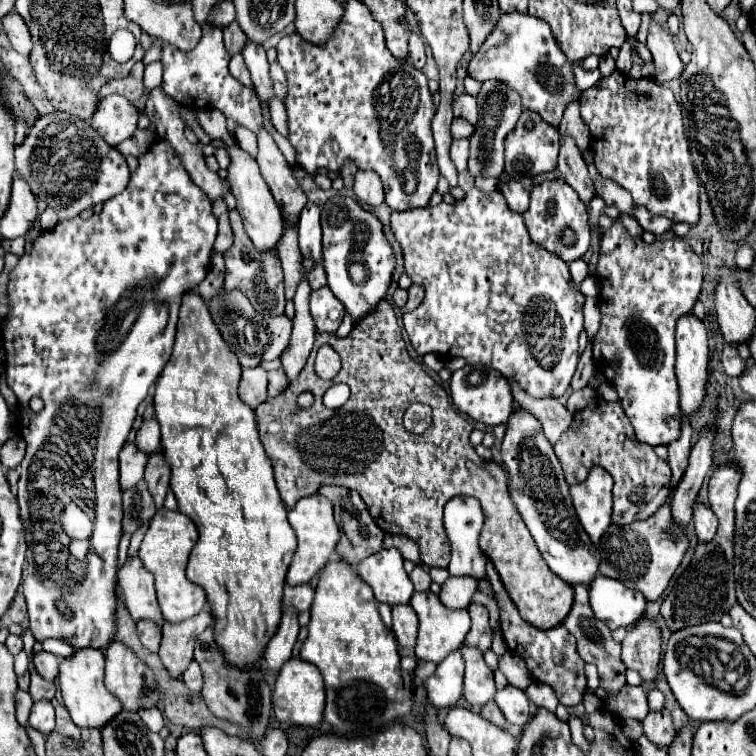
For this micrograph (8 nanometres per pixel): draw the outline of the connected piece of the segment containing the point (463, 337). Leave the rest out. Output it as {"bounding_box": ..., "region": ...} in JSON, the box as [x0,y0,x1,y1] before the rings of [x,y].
{"bounding_box":[392,187,584,399],"region":[[[472,187],[466,193],[466,199],[456,201],[454,205],[440,203],[436,207],[412,209],[412,211],[402,211],[402,213],[394,211],[392,213],[392,231],[394,231],[396,239],[402,245],[406,273],[410,275],[410,279],[414,283],[420,283],[420,285],[426,287],[424,301],[414,311],[404,313],[404,327],[406,327],[406,333],[408,333],[408,337],[412,341],[412,347],[416,349],[418,355],[436,353],[440,357],[464,357],[468,363],[488,365],[488,367],[500,371],[508,381],[518,381],[532,397],[538,397],[538,399],[542,399],[542,397],[560,397],[570,387],[572,375],[574,375],[576,365],[578,365],[578,335],[580,335],[582,323],[584,323],[582,321],[584,295],[578,291],[576,283],[572,281],[568,265],[560,257],[548,253],[544,247],[532,243],[532,239],[530,239],[530,235],[524,227],[522,215],[508,209],[506,199],[504,199],[504,195],[500,195],[498,189],[492,191],[492,193],[484,193],[476,187]]]}

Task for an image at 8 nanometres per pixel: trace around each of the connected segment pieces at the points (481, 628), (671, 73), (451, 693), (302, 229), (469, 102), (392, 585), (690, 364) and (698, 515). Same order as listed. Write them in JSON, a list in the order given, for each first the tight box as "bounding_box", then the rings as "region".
[{"bounding_box":[466,605,492,651],"region":[[[470,605],[468,613],[472,617],[472,629],[466,635],[466,643],[478,647],[480,651],[488,651],[492,645],[492,629],[488,625],[488,609],[484,605]]]},{"bounding_box":[648,19,684,83],"region":[[[650,19],[648,27],[648,49],[652,51],[656,73],[654,81],[664,83],[664,79],[676,79],[684,71],[684,63],[680,61],[676,49],[674,49],[674,39],[668,31],[664,31],[656,21]]]},{"bounding_box":[426,651,464,707],"region":[[[452,651],[426,681],[428,699],[438,707],[454,707],[462,697],[464,679],[464,659],[460,651]]]},{"bounding_box":[298,201,322,263],"region":[[[312,201],[306,203],[306,207],[300,213],[300,225],[298,225],[298,239],[300,239],[300,251],[306,257],[312,257],[320,263],[322,255],[322,231],[320,231],[320,207]]]},{"bounding_box":[454,95,478,129],"region":[[[458,95],[454,99],[454,115],[466,119],[468,123],[472,123],[472,127],[476,129],[476,119],[478,119],[478,107],[476,107],[476,99],[472,95]]]},{"bounding_box":[356,549,414,605],"region":[[[382,549],[376,555],[360,561],[356,565],[356,573],[364,583],[372,587],[376,601],[388,605],[408,603],[414,587],[402,563],[404,559],[398,549]]]},{"bounding_box":[676,315,710,417],"region":[[[684,315],[678,325],[676,325],[676,377],[678,377],[678,387],[680,387],[680,407],[686,417],[696,415],[702,409],[702,401],[706,397],[706,387],[708,387],[708,359],[710,359],[710,349],[708,349],[708,333],[706,325],[696,319],[694,315]]]},{"bounding_box":[694,503,718,543],"region":[[[696,503],[694,505],[694,527],[696,527],[698,543],[710,543],[714,539],[714,535],[716,535],[718,519],[710,509]]]}]

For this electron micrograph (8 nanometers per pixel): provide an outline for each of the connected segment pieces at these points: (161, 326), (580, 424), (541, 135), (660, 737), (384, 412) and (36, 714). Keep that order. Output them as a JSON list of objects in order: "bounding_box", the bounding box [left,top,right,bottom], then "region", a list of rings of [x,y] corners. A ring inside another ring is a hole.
[{"bounding_box":[2,139,218,651],"region":[[[166,139],[156,141],[150,151],[138,157],[138,167],[130,175],[128,187],[120,195],[106,201],[102,213],[94,213],[86,221],[80,217],[66,219],[54,229],[42,231],[32,243],[26,259],[22,255],[8,281],[8,299],[12,309],[2,331],[6,383],[18,397],[20,435],[26,439],[26,455],[20,463],[18,497],[28,497],[28,491],[52,491],[52,475],[90,477],[96,491],[96,518],[86,558],[90,571],[86,571],[84,577],[80,575],[80,579],[76,577],[72,583],[56,583],[52,579],[42,579],[40,575],[26,575],[26,581],[22,583],[32,635],[38,641],[48,637],[64,639],[74,647],[74,651],[88,647],[104,651],[104,647],[114,641],[116,565],[118,543],[122,537],[118,453],[128,439],[138,405],[144,401],[150,385],[156,383],[160,371],[170,359],[178,322],[176,309],[180,309],[182,295],[196,289],[206,277],[206,267],[214,249],[218,223],[212,215],[212,201],[192,183],[186,169],[176,167],[176,163],[178,157],[170,143]],[[176,259],[180,259],[186,267],[180,275],[178,265],[174,265]],[[92,373],[96,373],[98,385],[94,389],[84,389]],[[30,397],[42,397],[44,409],[40,413],[30,409]]]},{"bounding_box":[554,399,670,525],"region":[[[594,399],[584,407],[584,411],[576,411],[568,431],[554,445],[556,457],[566,473],[566,483],[576,485],[585,481],[592,467],[604,467],[612,479],[613,512],[612,522],[616,525],[628,525],[638,519],[648,519],[654,515],[670,487],[670,467],[662,461],[652,447],[640,443],[634,435],[630,419],[624,415],[620,403],[608,403],[604,399]]]},{"bounding_box":[506,111,560,177],"region":[[[522,111],[516,127],[506,137],[506,173],[510,177],[536,177],[556,169],[560,149],[560,133],[556,127],[544,123],[534,111]]]},{"bounding_box":[642,709,676,747],"region":[[[662,709],[662,711],[650,711],[648,717],[642,721],[642,727],[644,727],[644,735],[658,747],[668,747],[668,743],[672,743],[674,735],[676,735],[676,729],[672,725],[672,717],[670,717],[670,711],[668,709]]]},{"bounding_box":[256,301,574,629],"region":[[[384,301],[378,305],[376,311],[360,319],[348,337],[338,339],[330,333],[316,333],[314,349],[300,371],[300,375],[292,381],[288,391],[280,397],[262,403],[256,409],[256,421],[260,431],[260,441],[264,443],[266,455],[272,461],[278,491],[286,507],[294,507],[298,499],[314,495],[322,485],[342,485],[354,489],[364,499],[370,515],[374,517],[376,525],[386,533],[394,535],[408,535],[420,547],[422,561],[430,567],[448,567],[450,543],[444,531],[444,505],[448,499],[456,495],[472,495],[480,501],[484,511],[484,527],[480,533],[480,551],[492,561],[496,567],[500,581],[504,583],[510,599],[518,607],[524,621],[538,629],[552,629],[560,625],[568,611],[572,609],[574,589],[556,577],[548,565],[544,563],[526,523],[522,523],[516,505],[508,497],[508,473],[496,461],[486,461],[478,457],[476,449],[470,445],[470,433],[474,429],[474,421],[466,415],[462,417],[450,403],[448,393],[426,373],[426,369],[416,363],[408,351],[406,343],[400,333],[400,325],[394,313],[394,307]],[[322,345],[330,345],[342,359],[342,369],[330,381],[322,381],[314,373],[314,357]],[[334,383],[346,383],[350,387],[350,399],[340,409],[328,409],[322,405],[322,395]],[[304,391],[314,391],[314,407],[300,409],[298,395]],[[412,403],[428,403],[432,407],[432,423],[424,433],[406,431],[402,417]]]},{"bounding_box":[30,701,54,737],"region":[[[36,701],[32,705],[32,713],[30,713],[30,723],[32,727],[36,727],[44,737],[52,731],[54,727],[54,707],[50,705],[50,701]]]}]

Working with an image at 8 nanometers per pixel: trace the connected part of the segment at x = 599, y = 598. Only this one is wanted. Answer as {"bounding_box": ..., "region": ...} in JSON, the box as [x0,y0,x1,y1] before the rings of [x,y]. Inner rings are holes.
{"bounding_box":[590,575,646,631],"region":[[[598,575],[598,579],[594,579],[594,583],[590,585],[590,605],[594,615],[612,631],[618,627],[634,627],[646,615],[646,599],[640,591],[632,591],[630,587],[624,587],[624,583],[608,579],[604,575]]]}

